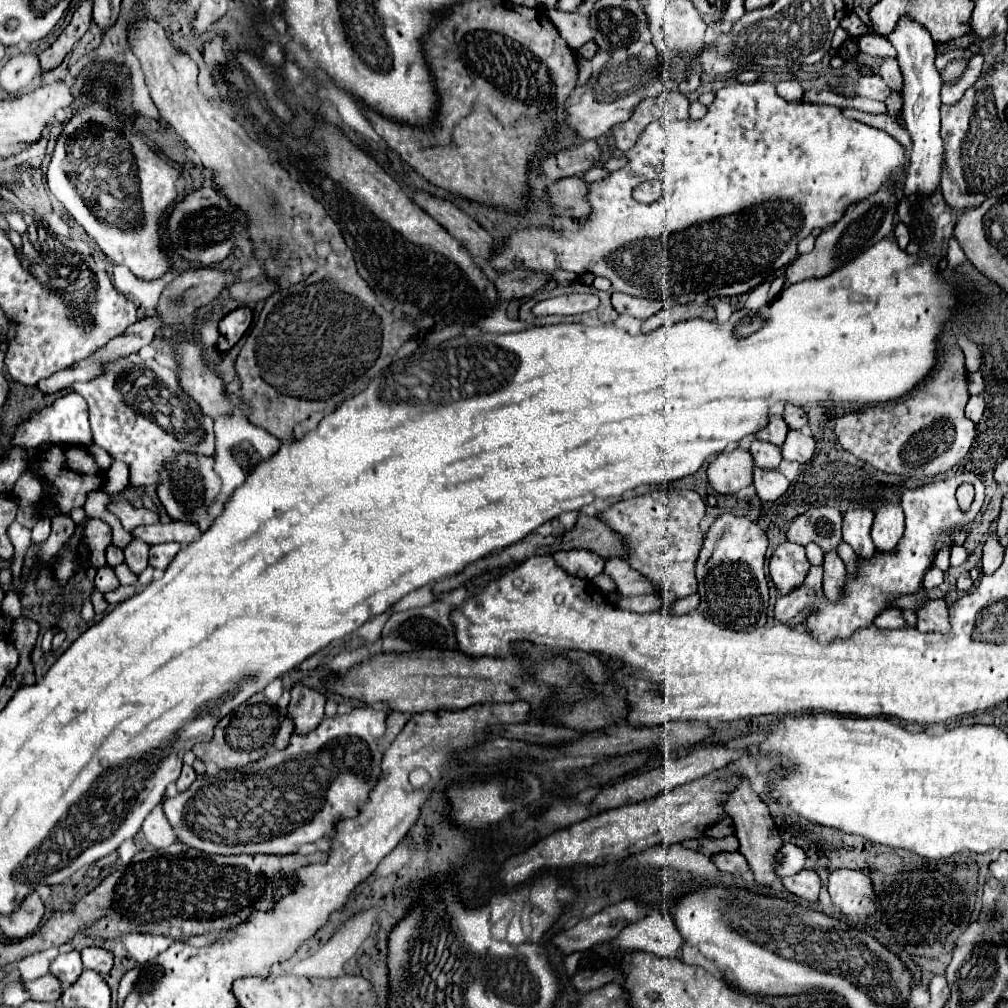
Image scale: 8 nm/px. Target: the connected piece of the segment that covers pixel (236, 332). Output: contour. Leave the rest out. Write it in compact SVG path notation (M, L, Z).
M239 307L239 309L231 311L229 315L225 315L219 323L217 347L221 351L229 351L243 337L243 333L249 329L251 321L253 321L253 309L251 307Z

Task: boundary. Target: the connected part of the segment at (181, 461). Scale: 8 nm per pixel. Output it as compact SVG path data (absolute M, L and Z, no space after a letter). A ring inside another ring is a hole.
M177 453L171 461L165 461L163 469L159 469L157 497L173 521L191 521L201 525L209 517L209 507L221 491L221 477L215 473L213 465L215 459L211 455Z

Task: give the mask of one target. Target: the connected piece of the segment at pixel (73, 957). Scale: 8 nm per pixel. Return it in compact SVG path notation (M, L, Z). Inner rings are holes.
M77 951L65 953L65 955L57 955L57 959L51 961L51 973L61 981L61 983L75 983L83 971L81 965L81 957Z

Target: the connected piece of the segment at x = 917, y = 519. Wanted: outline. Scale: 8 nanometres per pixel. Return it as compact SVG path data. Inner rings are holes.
M961 473L947 479L931 481L915 489L905 489L901 497L901 507L905 513L905 533L899 539L897 549L887 551L887 553L875 551L875 555L869 559L857 557L855 571L845 575L841 599L835 603L827 599L813 603L811 611L807 613L803 621L805 631L821 643L831 643L833 639L839 639L839 637L851 637L857 629L871 627L873 619L885 609L889 609L893 599L917 593L927 569L933 563L935 543L941 537L941 533L955 531L973 523L983 507L983 497L985 497L983 483L973 473ZM961 483L971 483L975 487L975 501L967 513L959 509L957 499L955 499L955 491Z

